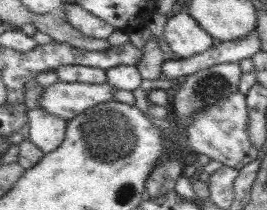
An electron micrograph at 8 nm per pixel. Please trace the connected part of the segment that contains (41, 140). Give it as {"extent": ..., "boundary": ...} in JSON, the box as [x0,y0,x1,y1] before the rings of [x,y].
{"extent":[28,109,67,153],"boundary":[[[28,109],[28,139],[44,153],[54,151],[65,138],[67,120],[39,109]]]}

